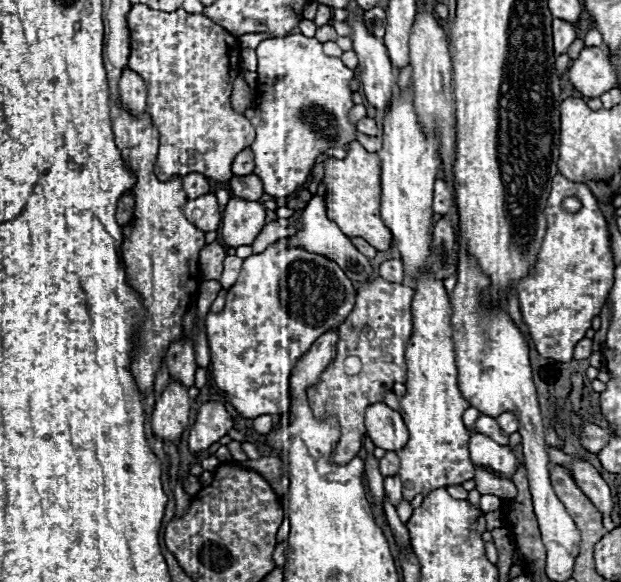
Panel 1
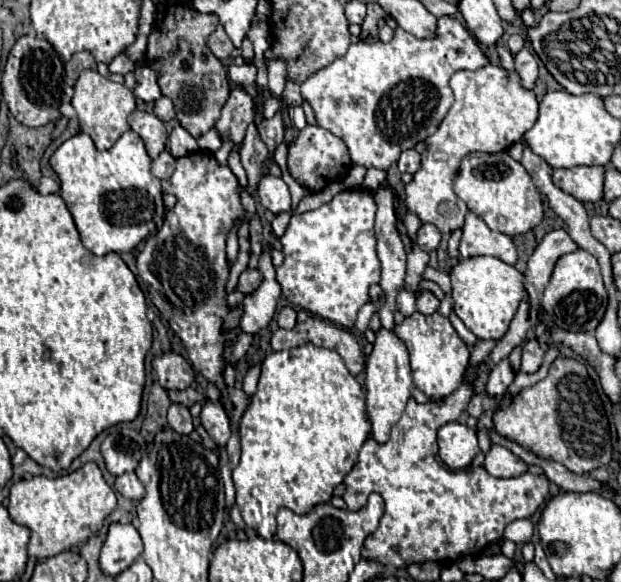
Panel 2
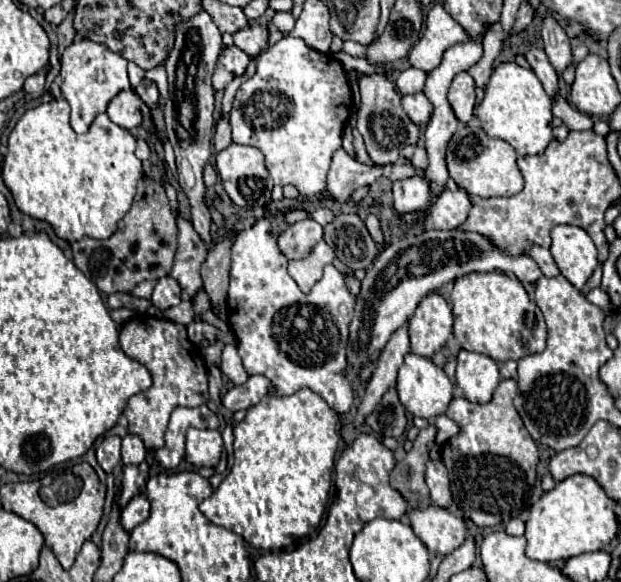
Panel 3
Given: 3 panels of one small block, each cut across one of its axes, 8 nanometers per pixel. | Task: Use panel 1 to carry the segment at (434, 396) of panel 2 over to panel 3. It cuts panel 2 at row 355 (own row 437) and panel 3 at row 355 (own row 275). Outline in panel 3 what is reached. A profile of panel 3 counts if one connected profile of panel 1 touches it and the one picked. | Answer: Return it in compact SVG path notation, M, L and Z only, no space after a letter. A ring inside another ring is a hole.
M438 292L424 296L410 320L408 332L412 352L424 358L432 358L452 334L450 304Z

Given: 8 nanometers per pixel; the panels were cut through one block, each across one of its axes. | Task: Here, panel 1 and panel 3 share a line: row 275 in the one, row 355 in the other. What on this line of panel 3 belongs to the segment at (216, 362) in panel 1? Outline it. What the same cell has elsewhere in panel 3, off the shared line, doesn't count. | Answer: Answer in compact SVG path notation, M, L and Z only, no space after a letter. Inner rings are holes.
M260 220L236 236L232 244L228 322L238 338L238 354L250 376L264 374L272 380L276 396L308 388L320 394L336 412L348 412L352 406L352 388L344 376L344 368L348 324L354 316L352 294L332 264L324 268L322 280L308 294L300 292L288 276L286 266L288 260L276 248L268 220Z

